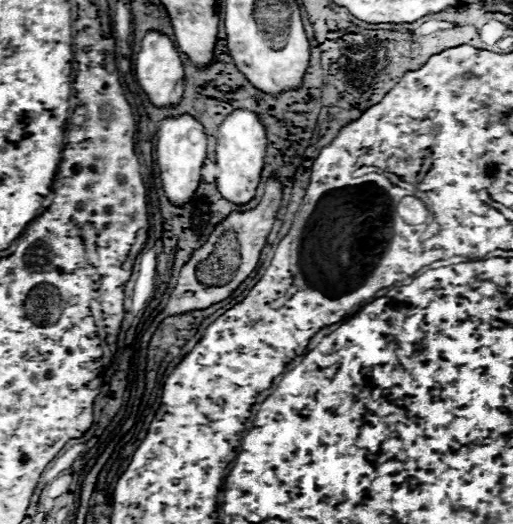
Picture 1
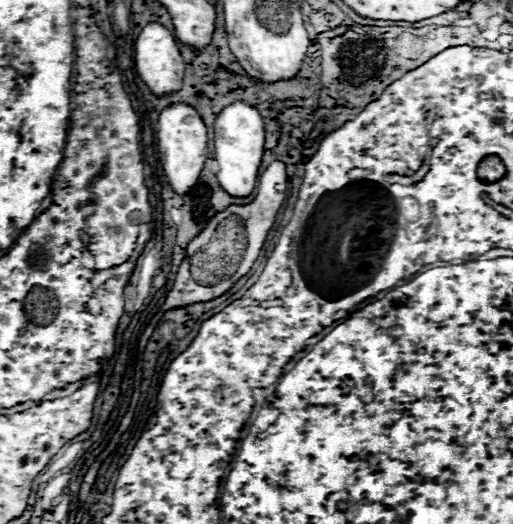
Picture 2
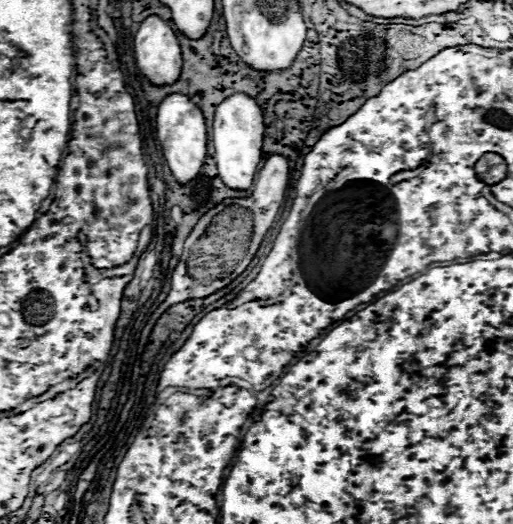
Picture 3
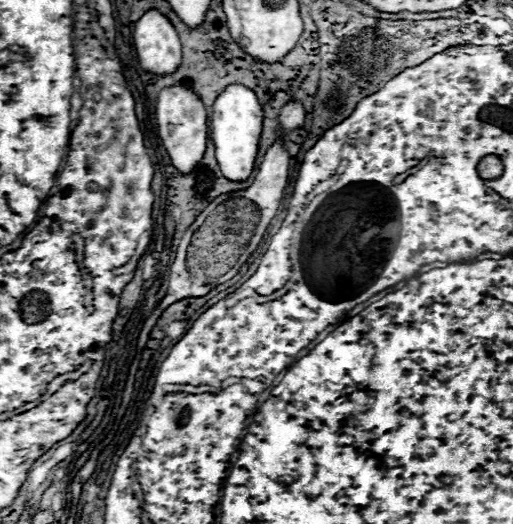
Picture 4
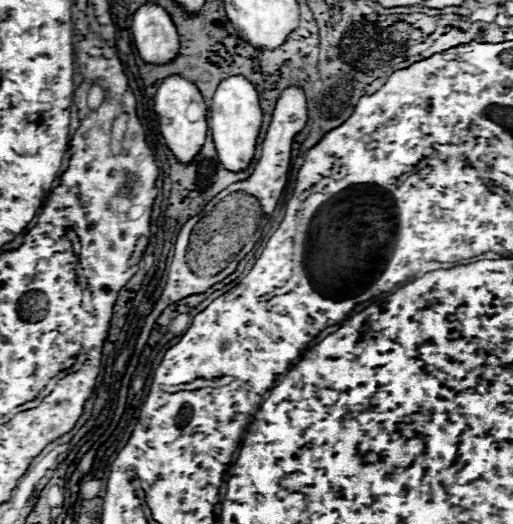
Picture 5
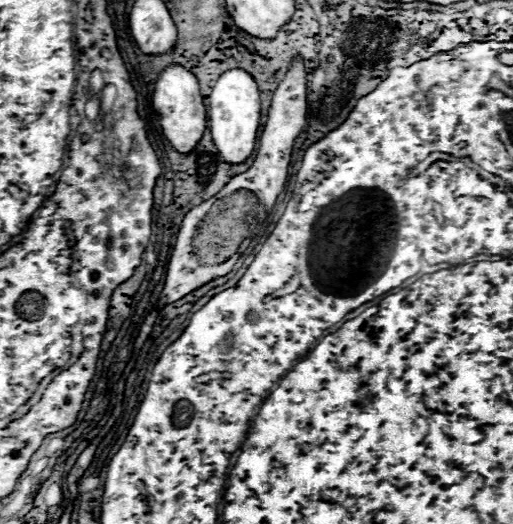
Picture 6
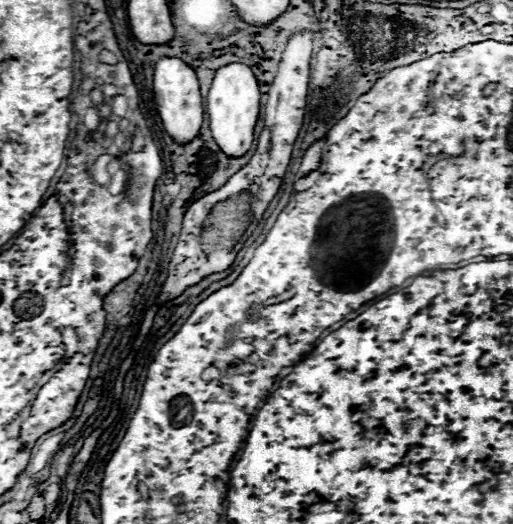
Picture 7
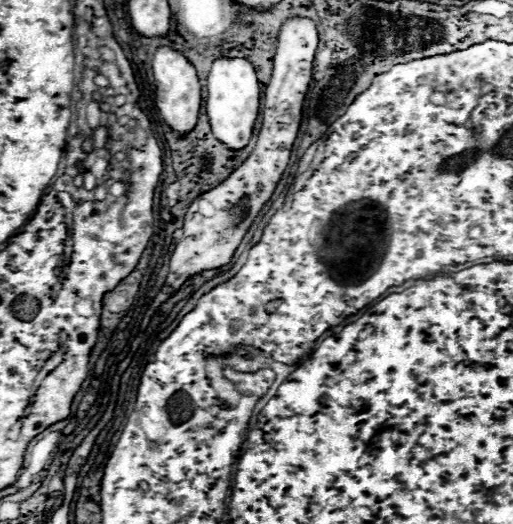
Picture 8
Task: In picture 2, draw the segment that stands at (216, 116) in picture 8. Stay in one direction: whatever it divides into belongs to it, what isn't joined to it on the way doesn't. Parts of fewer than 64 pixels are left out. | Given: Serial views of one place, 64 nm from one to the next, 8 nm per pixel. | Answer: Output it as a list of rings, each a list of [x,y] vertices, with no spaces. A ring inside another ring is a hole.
[[[232,102],[218,114],[214,122],[214,160],[218,162],[220,186],[232,196],[248,196],[258,178],[264,154],[264,122],[260,112],[246,102]]]

